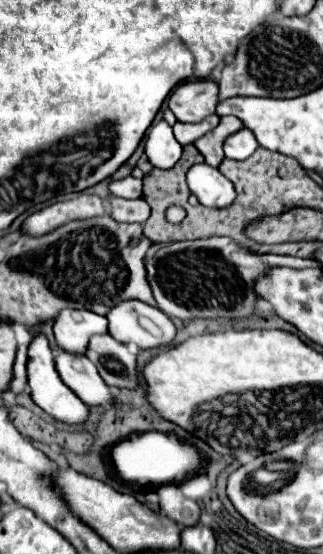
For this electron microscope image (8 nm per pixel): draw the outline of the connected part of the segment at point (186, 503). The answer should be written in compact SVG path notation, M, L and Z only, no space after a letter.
M162 484L154 492L160 498L158 502L160 512L170 520L174 520L176 524L190 526L200 520L200 506L194 500L186 498L176 484Z

